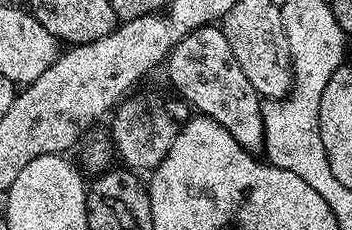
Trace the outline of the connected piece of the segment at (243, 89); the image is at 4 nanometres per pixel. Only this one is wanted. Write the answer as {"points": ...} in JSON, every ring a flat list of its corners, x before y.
{"points":[[219,25,203,26,190,32,174,46,166,59,171,89,188,103,197,115,213,118,244,150,263,151,264,121,262,120,262,99,254,92,254,84,246,80,223,29]]}

